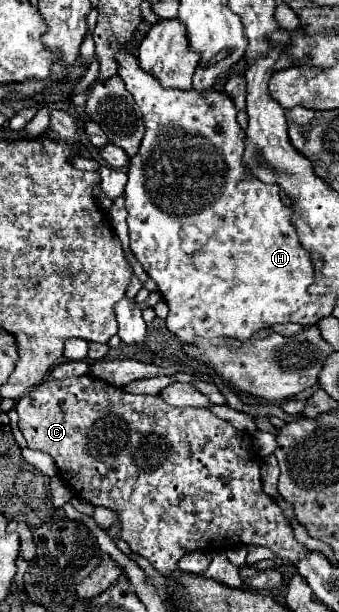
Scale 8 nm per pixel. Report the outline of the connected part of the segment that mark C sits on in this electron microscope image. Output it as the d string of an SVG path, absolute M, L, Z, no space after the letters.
M82 376L82 378L64 378L64 380L46 380L36 390L32 388L22 396L16 404L16 412L20 416L18 426L24 434L28 446L38 452L46 452L54 458L58 472L62 480L72 488L74 494L78 494L82 500L90 502L92 506L108 506L118 512L122 522L122 540L130 544L130 548L150 560L158 572L164 576L172 576L178 570L178 560L194 550L216 550L216 548L228 548L234 544L256 544L270 548L278 558L288 560L290 564L296 564L302 556L308 556L310 550L304 544L298 544L294 538L294 530L290 522L284 518L282 510L274 504L274 500L262 490L262 478L260 478L260 456L254 452L254 438L248 432L238 432L234 426L230 426L226 420L214 416L208 408L172 408L168 406L160 396L136 396L130 392L124 392L124 388L116 388L100 378L94 376Z

